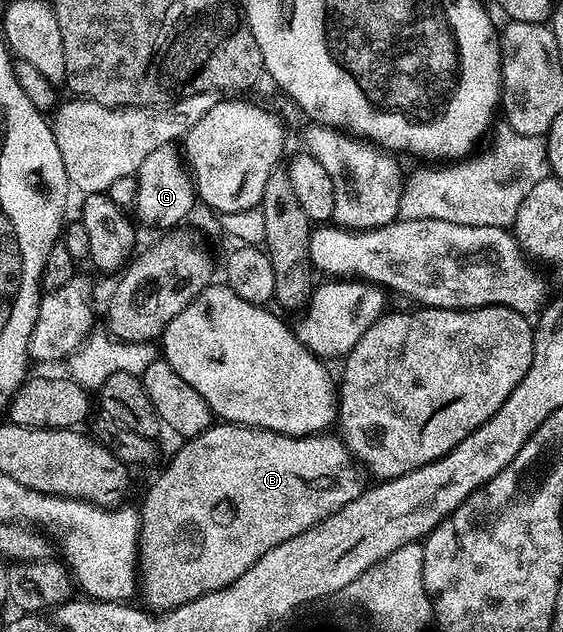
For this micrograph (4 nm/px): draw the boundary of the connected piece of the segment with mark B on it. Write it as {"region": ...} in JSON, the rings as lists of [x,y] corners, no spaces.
{"region":[[[227,422],[213,423],[211,428],[207,428],[202,434],[185,439],[184,444],[172,456],[172,461],[164,468],[164,473],[153,482],[148,494],[144,498],[144,508],[140,517],[140,568],[142,571],[142,588],[149,592],[147,607],[152,610],[167,610],[177,608],[184,604],[184,520],[188,508],[196,508],[196,504],[206,506],[202,500],[202,494],[212,492],[212,494],[234,494],[230,500],[242,500],[242,502],[274,502],[274,526],[270,526],[270,532],[264,530],[268,526],[254,526],[262,530],[254,530],[256,536],[252,534],[252,526],[246,528],[248,522],[244,518],[238,522],[240,534],[244,536],[244,542],[238,542],[238,558],[234,554],[234,562],[230,560],[230,566],[220,568],[216,574],[208,570],[204,574],[204,582],[210,584],[221,584],[227,588],[229,584],[237,579],[237,573],[244,569],[250,570],[262,554],[274,550],[282,542],[310,530],[318,522],[322,522],[330,514],[342,510],[354,498],[358,498],[364,493],[366,481],[360,473],[361,465],[352,451],[344,444],[339,435],[333,434],[309,434],[307,436],[285,436],[282,432],[267,432],[264,428],[254,428],[242,424],[230,424]]]}

